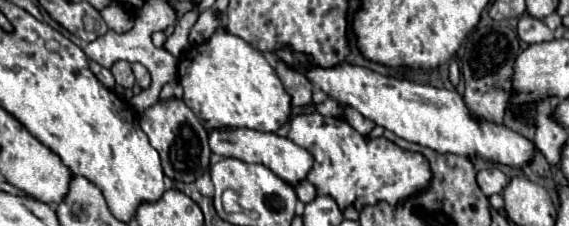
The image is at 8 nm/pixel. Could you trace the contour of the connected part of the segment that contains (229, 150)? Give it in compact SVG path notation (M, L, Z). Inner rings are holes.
M248 128L210 132L210 148L212 148L212 152L226 156L226 158L232 156L232 158L238 158L244 162L264 164L266 168L270 168L276 176L280 176L290 186L298 186L302 180L306 180L314 166L314 156L306 148L300 148L294 142L290 142L288 138L282 138L278 134L268 134L268 132L248 130Z

